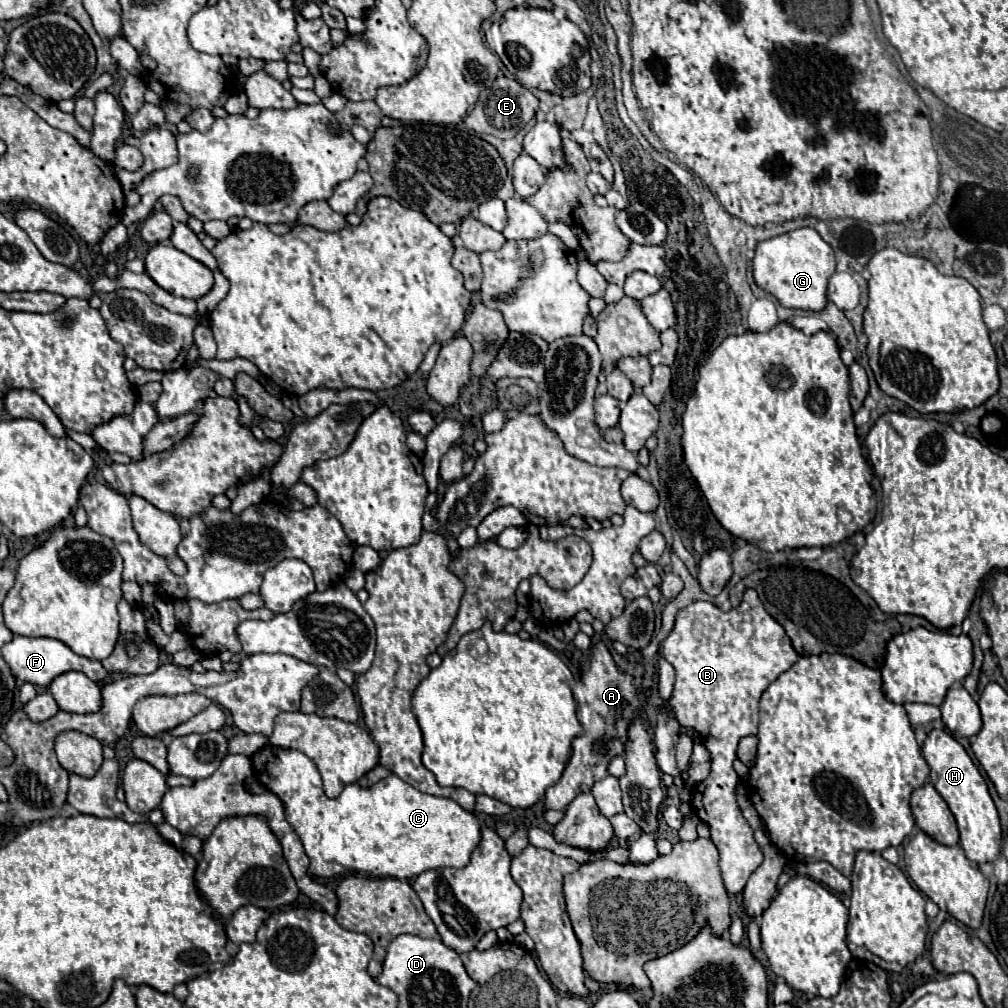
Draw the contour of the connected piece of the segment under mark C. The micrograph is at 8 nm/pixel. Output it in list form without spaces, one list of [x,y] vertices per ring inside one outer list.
[[[262,747],[254,753],[254,761],[260,763],[254,769],[254,777],[268,791],[276,793],[284,805],[286,821],[298,833],[304,851],[310,859],[308,875],[310,877],[336,877],[366,873],[374,877],[396,877],[396,879],[414,879],[422,871],[438,867],[464,867],[470,861],[470,853],[480,843],[480,821],[470,811],[462,809],[456,801],[446,797],[426,795],[412,785],[404,783],[398,775],[388,775],[386,779],[372,785],[372,789],[362,789],[358,783],[344,787],[340,797],[330,799],[324,795],[318,769],[304,753],[296,749],[280,747]]]

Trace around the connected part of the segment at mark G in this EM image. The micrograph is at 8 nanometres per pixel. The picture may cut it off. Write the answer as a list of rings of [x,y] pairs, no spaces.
[[[802,227],[756,245],[754,279],[758,287],[772,293],[782,307],[822,311],[826,307],[826,287],[828,279],[836,271],[832,247],[818,235],[816,229]]]

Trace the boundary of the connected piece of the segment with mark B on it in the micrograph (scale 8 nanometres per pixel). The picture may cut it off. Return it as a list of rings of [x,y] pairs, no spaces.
[[[748,589],[744,593],[742,603],[724,613],[716,605],[708,601],[696,601],[682,609],[676,617],[676,625],[672,633],[666,637],[662,645],[662,655],[664,659],[676,669],[676,683],[674,683],[674,693],[670,697],[670,707],[674,709],[680,725],[694,729],[706,749],[712,755],[712,771],[708,779],[704,779],[694,791],[692,791],[692,809],[700,817],[700,821],[710,825],[712,831],[712,843],[720,851],[720,869],[722,869],[722,879],[726,885],[728,895],[738,895],[742,893],[748,877],[754,873],[754,869],[760,867],[762,863],[762,851],[758,843],[754,841],[754,831],[742,817],[738,805],[736,805],[736,787],[740,783],[740,777],[736,775],[732,763],[736,759],[736,749],[738,741],[748,735],[758,733],[758,701],[764,689],[784,671],[788,671],[796,659],[798,653],[792,649],[792,641],[788,641],[788,635],[784,633],[782,625],[774,621],[762,601],[758,599],[758,593],[754,589]]]

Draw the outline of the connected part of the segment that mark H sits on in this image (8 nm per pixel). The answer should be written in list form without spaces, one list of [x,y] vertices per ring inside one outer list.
[[[934,729],[928,739],[924,741],[922,755],[930,765],[930,781],[934,789],[944,797],[950,811],[956,817],[958,831],[960,831],[960,845],[966,857],[974,863],[992,863],[1002,855],[1002,827],[996,805],[988,793],[988,785],[972,759],[968,757],[966,749],[946,731]]]

